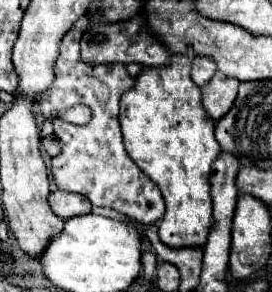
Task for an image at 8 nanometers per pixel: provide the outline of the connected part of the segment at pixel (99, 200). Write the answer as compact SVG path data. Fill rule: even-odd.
M80 19L62 40L54 66L54 85L48 89L48 93L44 93L44 97L40 97L40 111L44 117L70 109L78 103L92 109L92 119L86 125L72 125L60 117L54 119L56 139L64 139L64 153L52 157L52 177L60 189L82 193L92 205L116 209L140 223L158 221L164 215L162 195L128 157L118 125L120 97L134 85L134 79L128 75L126 65L122 63L88 65L80 59L80 35L84 33L86 25L88 19Z

